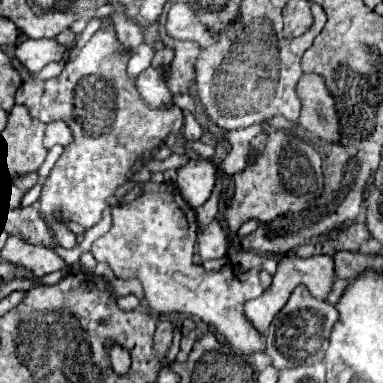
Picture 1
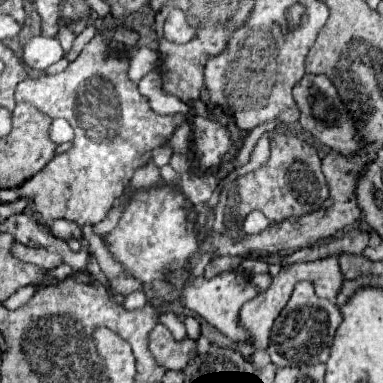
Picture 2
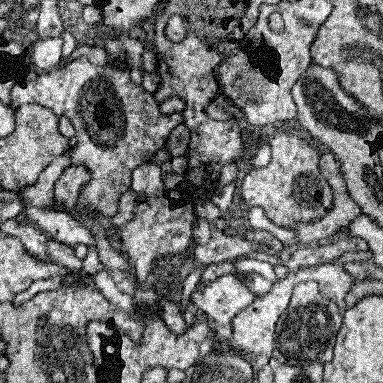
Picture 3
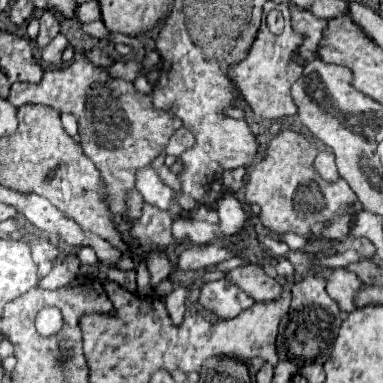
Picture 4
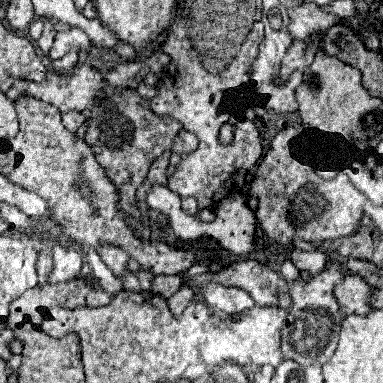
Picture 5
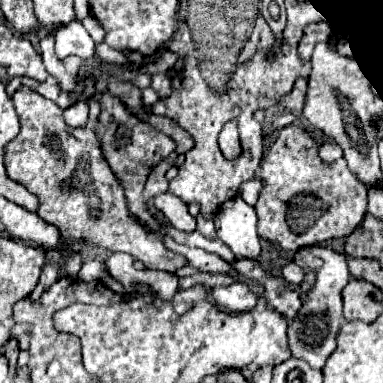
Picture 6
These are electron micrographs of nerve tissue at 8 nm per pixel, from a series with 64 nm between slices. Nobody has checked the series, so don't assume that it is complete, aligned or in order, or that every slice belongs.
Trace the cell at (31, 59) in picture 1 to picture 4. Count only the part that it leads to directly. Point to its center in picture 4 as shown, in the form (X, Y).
(52, 55)

